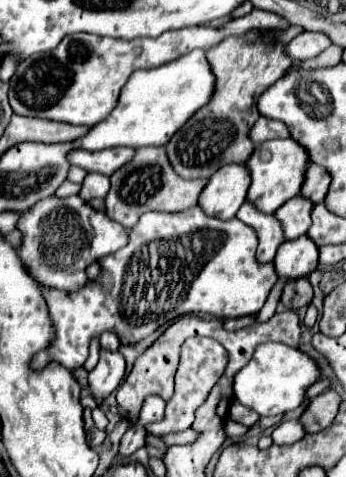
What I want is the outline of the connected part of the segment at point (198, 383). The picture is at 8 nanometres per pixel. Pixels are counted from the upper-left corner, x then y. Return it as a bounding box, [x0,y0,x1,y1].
[147,337,227,435]

